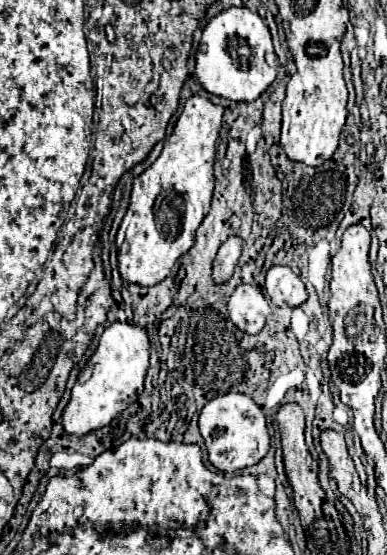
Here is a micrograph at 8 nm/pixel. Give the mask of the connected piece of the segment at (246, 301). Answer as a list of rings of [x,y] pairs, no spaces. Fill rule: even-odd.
[[[240,284],[228,300],[228,312],[232,322],[240,330],[248,334],[258,334],[266,324],[270,306],[260,288],[252,284]]]

